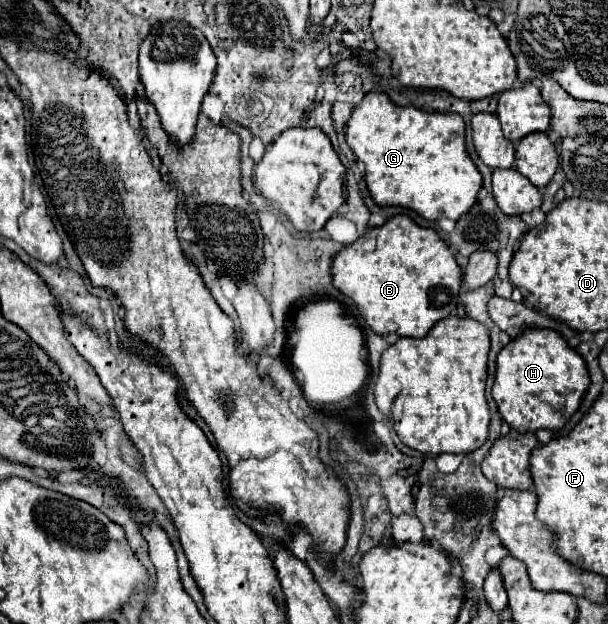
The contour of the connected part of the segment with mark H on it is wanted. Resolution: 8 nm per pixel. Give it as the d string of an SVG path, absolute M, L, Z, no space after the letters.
M522 331L502 347L496 359L496 379L492 395L500 415L506 423L524 433L538 429L562 429L570 415L578 409L590 379L584 359L566 343L566 339L552 331Z

